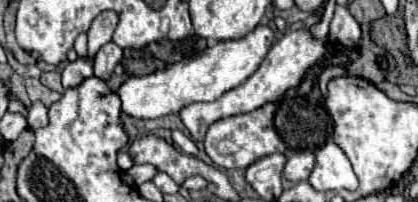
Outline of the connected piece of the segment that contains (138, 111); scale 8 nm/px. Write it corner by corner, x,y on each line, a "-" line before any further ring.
261,23
243,39
219,41
193,59
183,59
145,77
129,77
117,91
123,103
123,113
139,119
157,119
163,115
179,113
183,107
197,101
215,101
229,89
235,89
237,85
245,83
259,69
261,61
265,59
265,53
271,49
273,43
273,29

